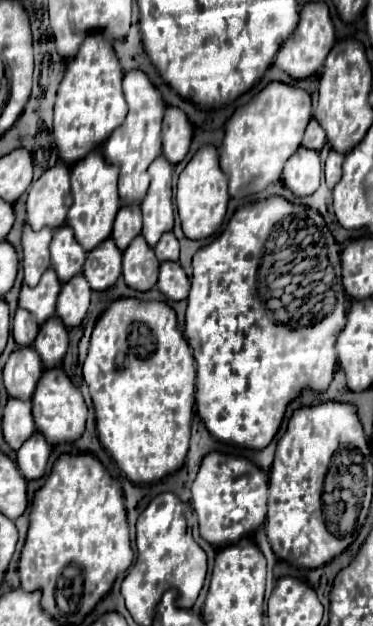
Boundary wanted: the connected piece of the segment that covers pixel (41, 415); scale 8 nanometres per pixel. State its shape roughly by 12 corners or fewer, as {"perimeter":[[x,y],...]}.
{"perimeter":[[61,367],[43,371],[31,401],[51,445],[83,435],[87,405]]}

